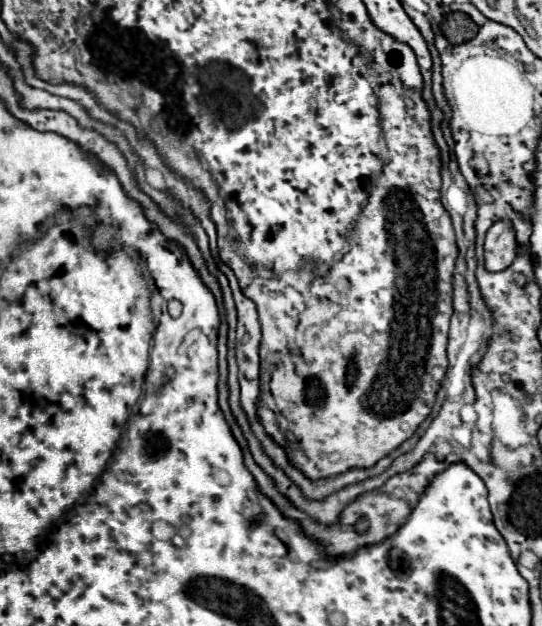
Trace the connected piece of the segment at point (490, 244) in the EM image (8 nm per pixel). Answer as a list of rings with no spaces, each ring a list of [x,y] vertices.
[[[501,219],[487,231],[485,239],[485,267],[487,271],[507,269],[517,255],[515,227],[509,219]]]

